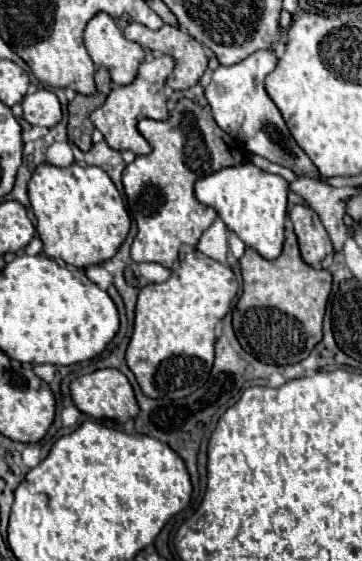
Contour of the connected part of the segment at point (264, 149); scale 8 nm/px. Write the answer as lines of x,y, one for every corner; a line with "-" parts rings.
257,50
255,54
247,56
245,60
233,64
233,66
219,66
213,72
213,78
209,86
205,88
205,98
209,100
209,106
213,110
215,122
225,130
229,136
233,136
245,150
263,156
271,162
277,162
281,166
291,168
295,174
303,176
307,172
317,172
307,154
299,148
299,144
289,138
289,128
271,100
271,96
265,90
265,76
275,70
279,58
273,50

